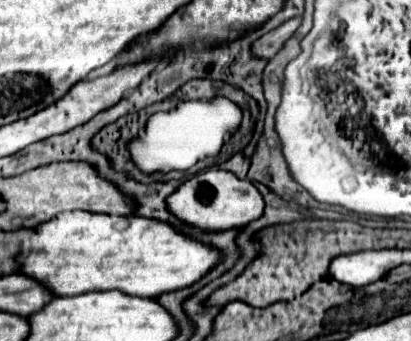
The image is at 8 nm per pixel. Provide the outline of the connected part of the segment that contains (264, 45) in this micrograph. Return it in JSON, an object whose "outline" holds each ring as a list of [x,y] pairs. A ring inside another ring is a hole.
{"outline":[[[294,17],[290,21],[286,21],[284,25],[280,25],[278,29],[266,33],[264,37],[260,37],[258,41],[254,41],[254,47],[252,47],[252,53],[254,57],[260,57],[260,59],[272,59],[284,45],[284,41],[288,37],[292,37],[292,33],[298,29],[300,25],[300,17]]]}

